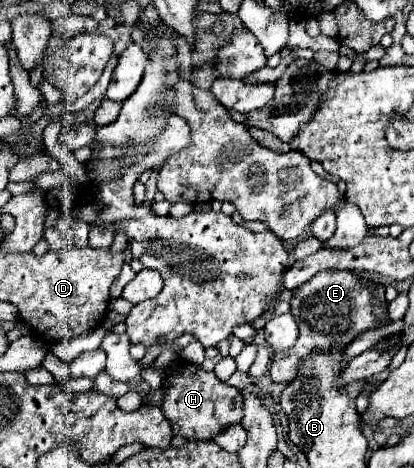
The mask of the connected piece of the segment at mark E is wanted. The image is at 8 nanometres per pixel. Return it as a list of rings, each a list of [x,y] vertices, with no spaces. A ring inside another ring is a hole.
[[[324,271],[306,281],[304,285],[292,291],[292,309],[300,337],[296,345],[288,353],[276,353],[270,363],[270,377],[274,383],[290,383],[298,375],[298,363],[308,359],[314,351],[318,353],[334,353],[346,349],[358,335],[366,331],[378,331],[388,327],[392,321],[388,319],[388,301],[384,297],[384,285],[372,283],[366,285],[354,271]],[[382,307],[384,315],[378,319],[374,309]]]

